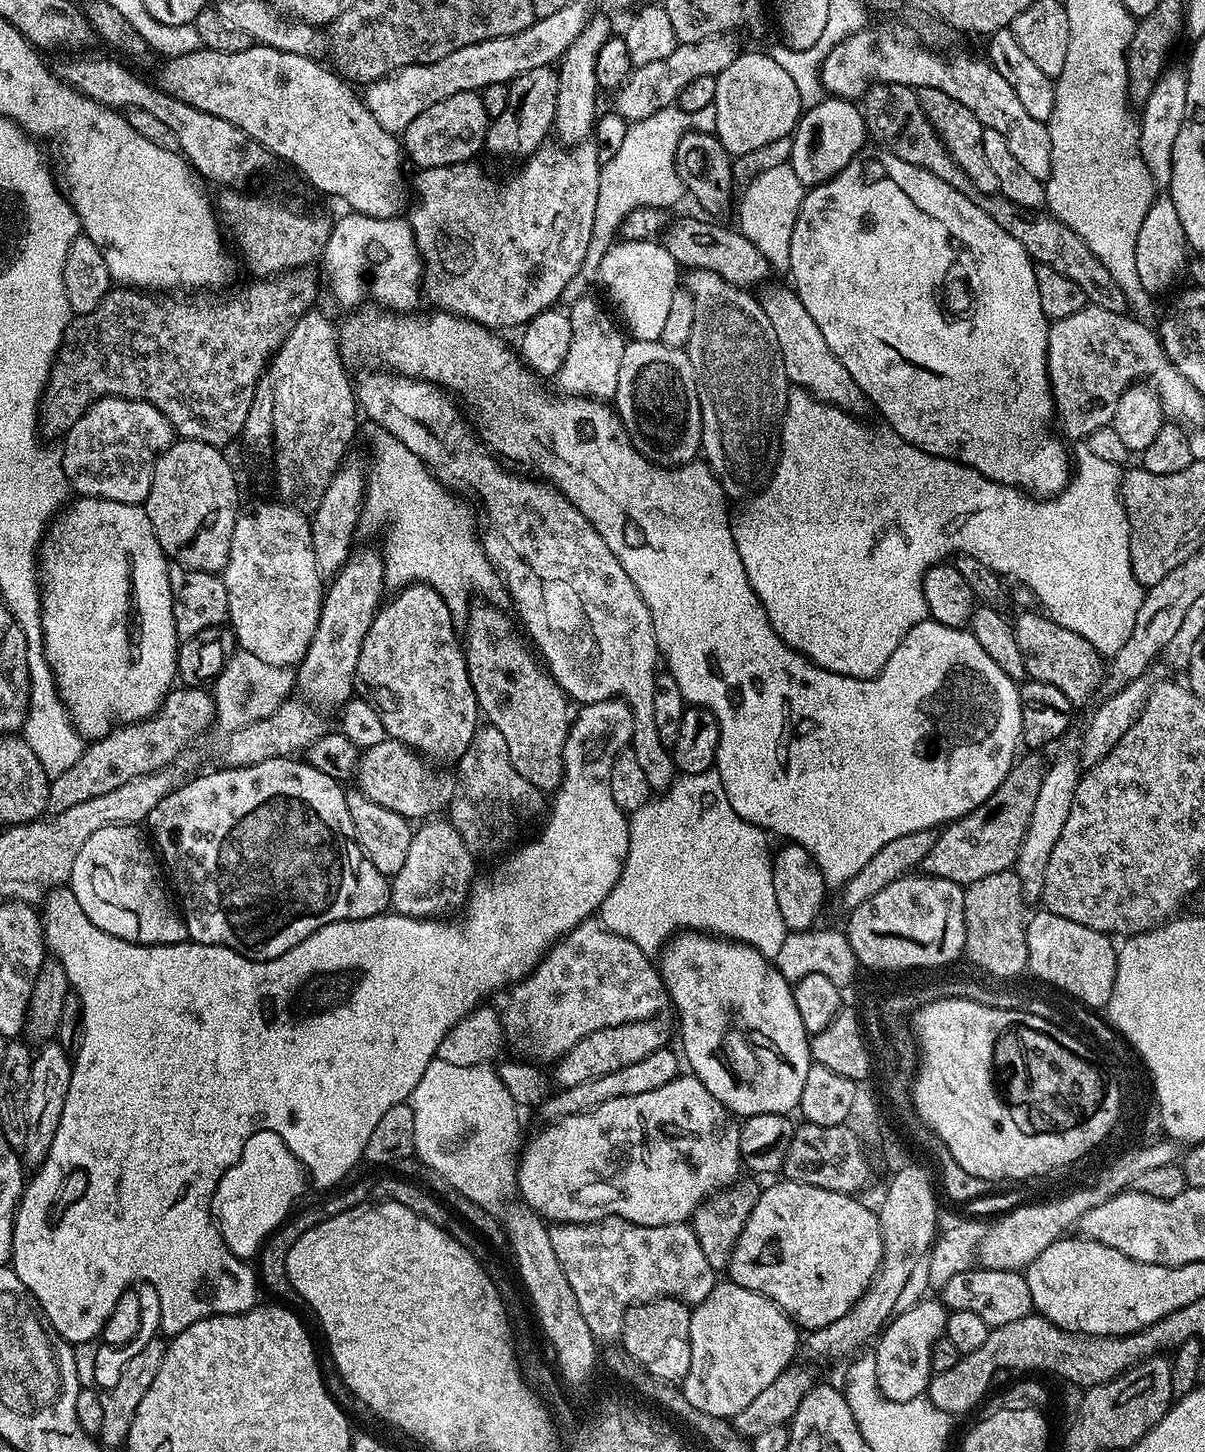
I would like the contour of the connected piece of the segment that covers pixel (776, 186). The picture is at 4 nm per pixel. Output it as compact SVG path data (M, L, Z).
M789 163L784 164L784 165L778 165L774 166L774 168L768 168L761 173L755 175L754 177L750 178L749 182L745 185L745 192L742 196L742 200L738 202L738 208L740 204L740 224L738 224L739 231L745 235L754 246L756 246L756 249L758 249L758 252L766 258L767 262L771 266L771 269L773 271L777 270L783 270L784 272L790 270L789 262L790 262L790 238L793 237L793 228L794 228L794 222L797 221L797 214L800 213L800 208L801 208L801 202L804 201L804 194L806 191L806 187L802 185L800 182L800 179L796 177L796 173L794 173L793 168L789 165Z

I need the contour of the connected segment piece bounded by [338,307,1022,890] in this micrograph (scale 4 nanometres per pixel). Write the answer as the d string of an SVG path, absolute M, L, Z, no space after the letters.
M375 307L367 308L353 311L356 313L344 325L339 325L338 343L341 357L345 361L357 360L360 364L373 360L376 363L373 365L383 366L390 373L409 376L415 380L427 380L452 394L460 392L461 398L464 399L463 407L470 417L470 424L475 435L493 456L507 462L521 473L531 474L551 484L575 508L582 510L582 514L592 523L594 530L602 534L602 539L605 540L606 546L610 546L614 558L622 562L622 570L630 574L630 582L634 582L638 594L642 594L642 602L646 602L650 610L650 622L654 622L656 651L662 657L663 663L664 660L668 663L665 664L666 671L674 678L674 682L678 682L678 690L682 690L682 698L689 705L697 708L709 708L714 718L718 718L720 737L714 771L718 774L718 778L722 778L722 790L726 790L726 798L730 798L730 806L734 806L734 814L746 818L746 822L764 829L765 833L773 837L774 835L785 836L783 838L785 841L801 844L818 862L824 883L829 889L843 889L844 883L854 878L854 874L858 874L858 870L862 870L862 866L866 866L866 862L870 862L870 858L874 858L874 854L878 854L878 850L882 850L886 842L894 842L894 838L902 838L902 834L914 834L918 830L936 830L970 814L978 806L982 806L982 802L986 802L986 798L990 798L990 794L994 794L994 790L998 790L1000 783L1008 777L1008 771L1012 769L1018 756L1016 747L1021 747L1022 744L1020 690L1017 681L1011 680L994 663L994 658L990 658L990 654L986 654L986 650L978 646L971 631L942 626L937 620L931 618L923 620L921 624L909 630L906 638L900 641L897 648L892 649L890 662L886 662L883 670L870 680L859 680L853 676L843 676L837 672L819 668L813 660L808 660L802 653L796 652L790 645L784 643L784 639L774 630L758 594L754 594L750 586L750 578L746 578L742 558L738 558L738 546L734 546L730 512L728 516L729 501L724 495L724 487L720 485L707 463L693 462L679 466L661 466L649 460L647 456L643 456L632 445L624 424L611 403L601 403L590 396L564 396L559 398L560 400L551 400L540 389L541 381L528 371L524 361L513 349L512 352L508 349L507 342L499 340L496 337L499 335L495 331L485 328L475 320L438 310L433 311L432 316L422 317L410 316L412 314L389 314Z

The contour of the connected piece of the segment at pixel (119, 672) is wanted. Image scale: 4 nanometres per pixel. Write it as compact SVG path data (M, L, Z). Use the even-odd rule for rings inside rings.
M80 496L76 498L76 501L74 500L51 521L40 545L38 553L38 583L42 593L40 629L44 635L46 662L50 666L52 677L56 680L56 689L60 692L60 700L64 704L64 709L68 712L76 731L89 741L93 741L105 736L113 728L119 728L121 724L133 724L135 720L145 720L146 717L156 713L157 708L164 701L177 679L176 649L178 641L174 630L172 599L170 598L170 578L168 577L170 561L164 555L162 546L150 526L150 518L144 513L143 507L126 502L99 500L93 496Z

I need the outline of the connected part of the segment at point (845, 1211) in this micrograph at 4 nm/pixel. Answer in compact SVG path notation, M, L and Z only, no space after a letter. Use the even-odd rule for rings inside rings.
M780 1178L777 1184L761 1191L754 1210L750 1210L736 1249L732 1251L726 1276L731 1283L762 1294L777 1304L797 1329L815 1330L829 1328L861 1300L883 1261L884 1239L879 1218L860 1198Z

